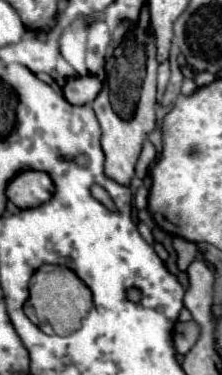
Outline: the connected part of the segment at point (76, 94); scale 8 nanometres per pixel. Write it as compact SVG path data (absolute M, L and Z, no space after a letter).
M76 76L74 80L70 80L66 86L64 86L64 96L70 104L76 104L76 106L82 106L86 102L92 102L98 92L100 92L100 80L96 76L88 76L88 78L80 78Z

